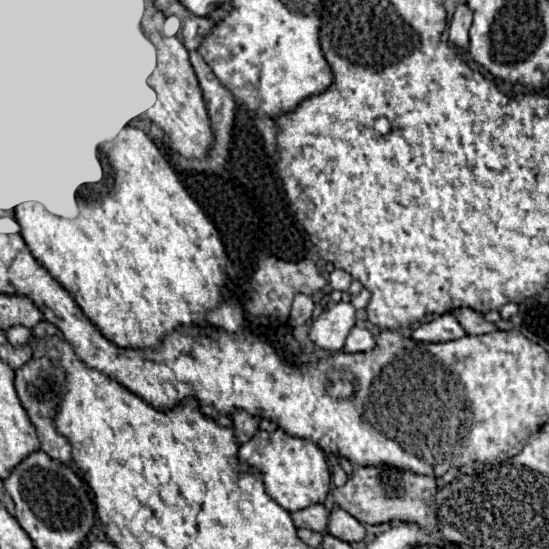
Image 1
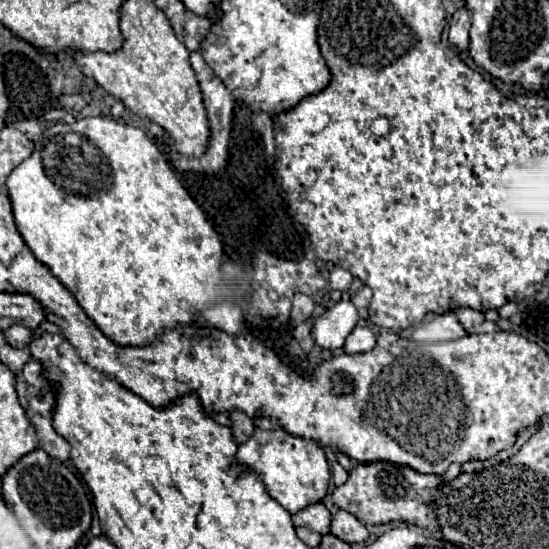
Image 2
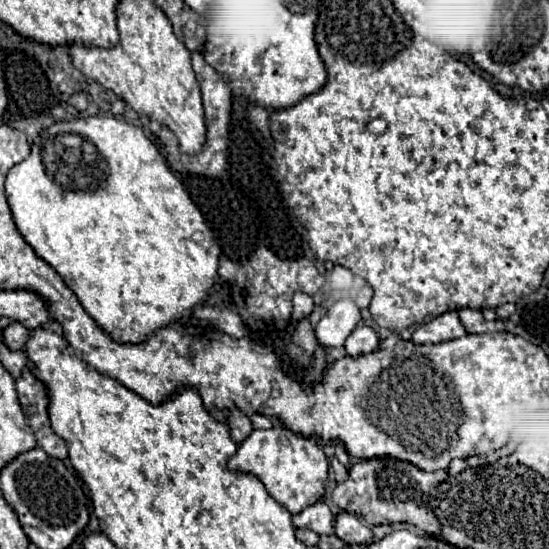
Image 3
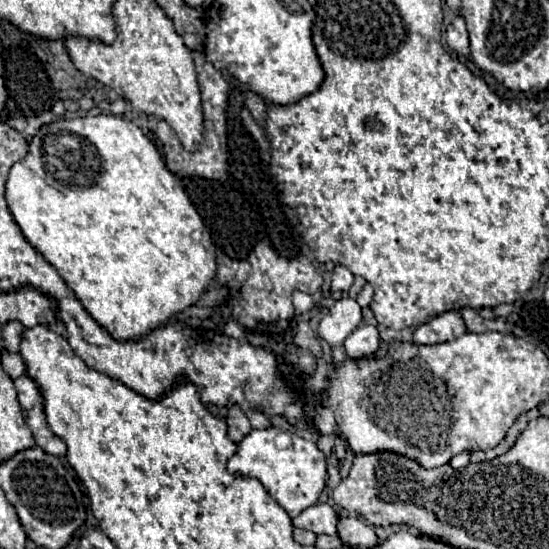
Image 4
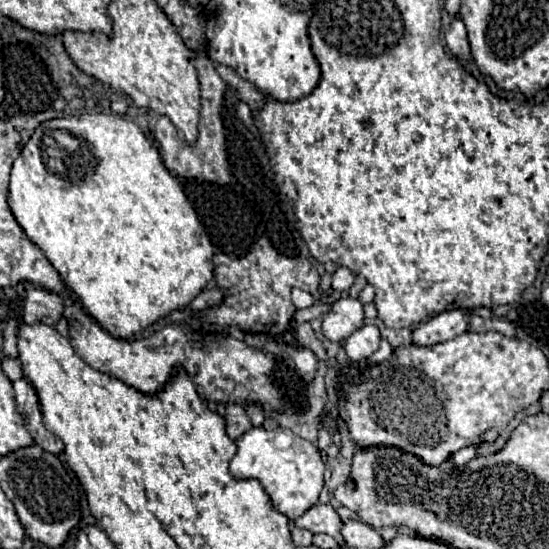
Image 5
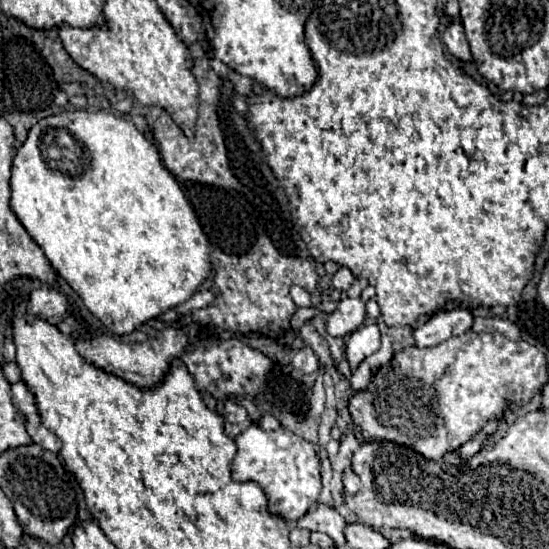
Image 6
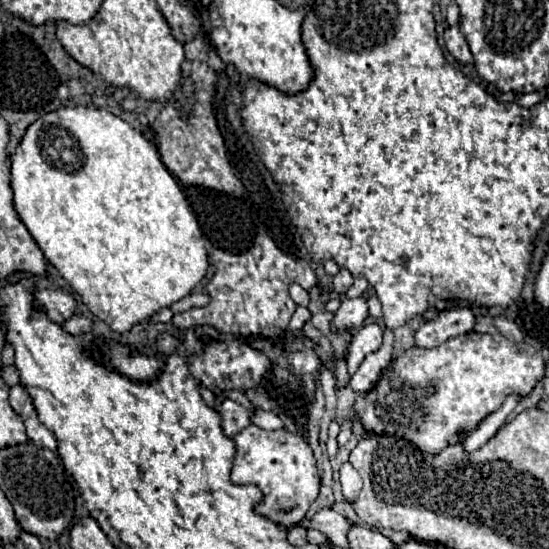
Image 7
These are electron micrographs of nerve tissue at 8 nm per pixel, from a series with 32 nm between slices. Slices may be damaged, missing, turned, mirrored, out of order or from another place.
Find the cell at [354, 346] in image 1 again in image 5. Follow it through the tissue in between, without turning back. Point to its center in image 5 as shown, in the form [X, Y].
[363, 343]

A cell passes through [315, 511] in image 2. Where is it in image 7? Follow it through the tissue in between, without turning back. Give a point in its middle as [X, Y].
[327, 520]

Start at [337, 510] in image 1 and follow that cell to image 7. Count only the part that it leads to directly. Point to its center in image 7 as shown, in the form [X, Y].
[371, 545]

